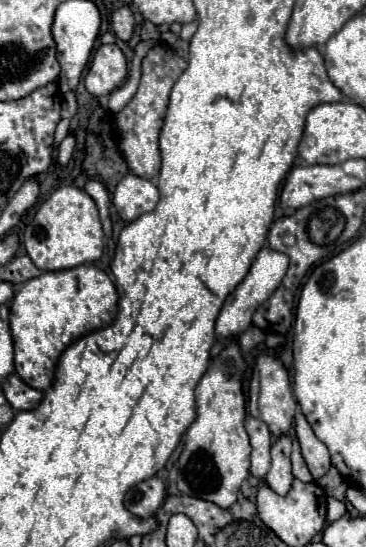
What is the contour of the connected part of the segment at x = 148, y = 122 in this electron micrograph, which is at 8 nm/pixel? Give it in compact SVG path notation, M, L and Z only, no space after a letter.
M155 45L141 63L141 81L135 97L129 105L114 115L115 124L121 133L121 155L125 157L129 169L139 177L153 179L159 173L161 155L159 155L159 131L163 125L163 117L169 105L169 96L177 77L185 71L187 61L181 59L173 49Z

